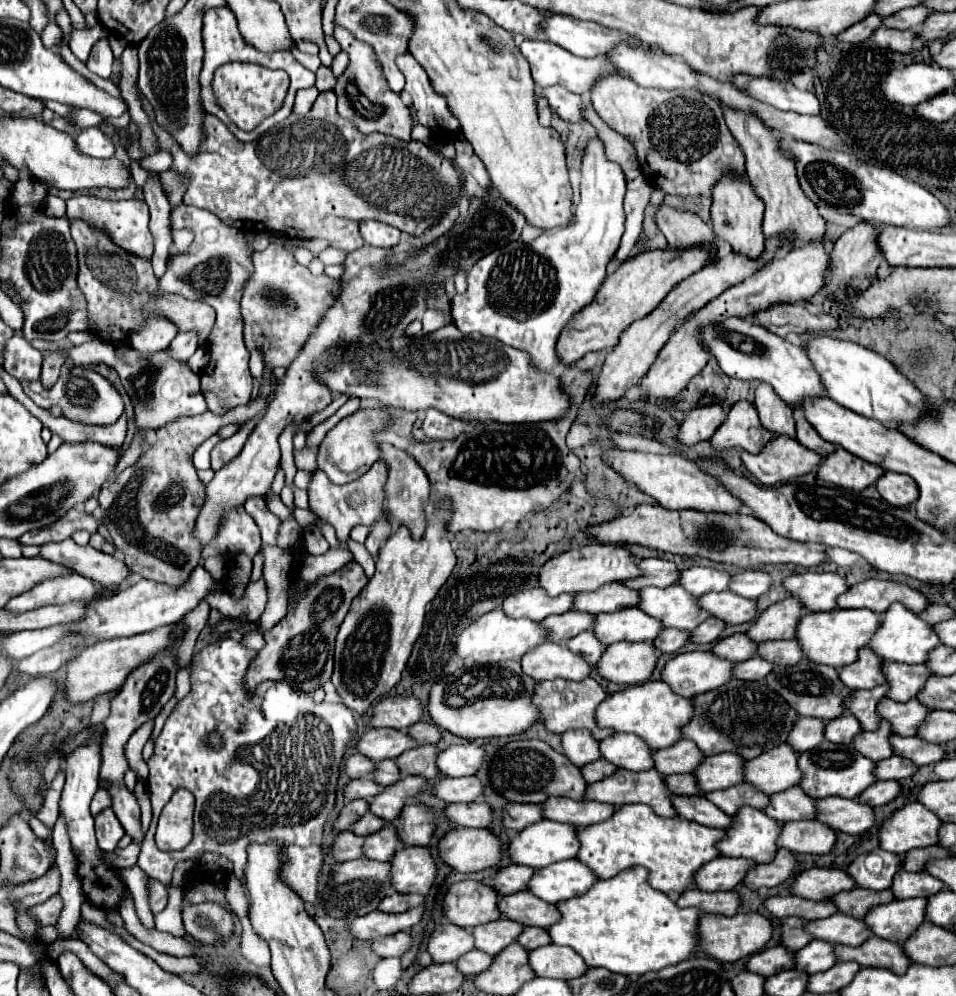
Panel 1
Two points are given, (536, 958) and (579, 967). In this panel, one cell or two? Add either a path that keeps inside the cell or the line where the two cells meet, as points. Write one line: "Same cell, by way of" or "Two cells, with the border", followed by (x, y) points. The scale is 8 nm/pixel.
Same cell, by way of (558, 959)

